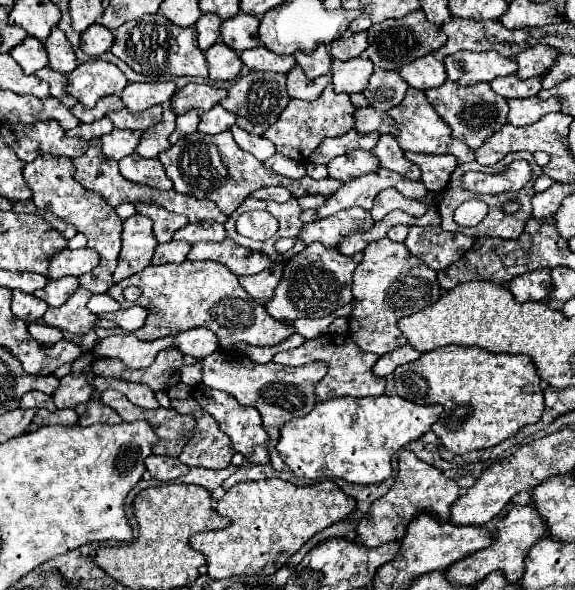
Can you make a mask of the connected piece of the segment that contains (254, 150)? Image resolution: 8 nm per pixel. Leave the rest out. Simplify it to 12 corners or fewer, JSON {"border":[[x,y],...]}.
{"border":[[236,125],[232,131],[238,147],[266,161],[276,153],[274,143],[246,133]]}

